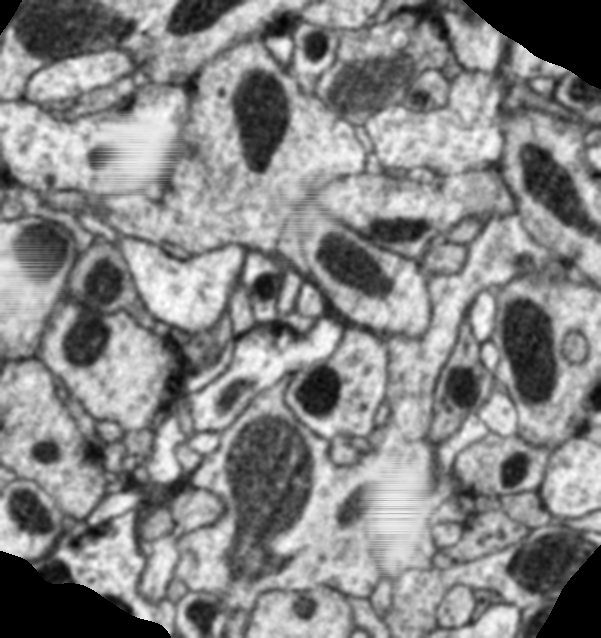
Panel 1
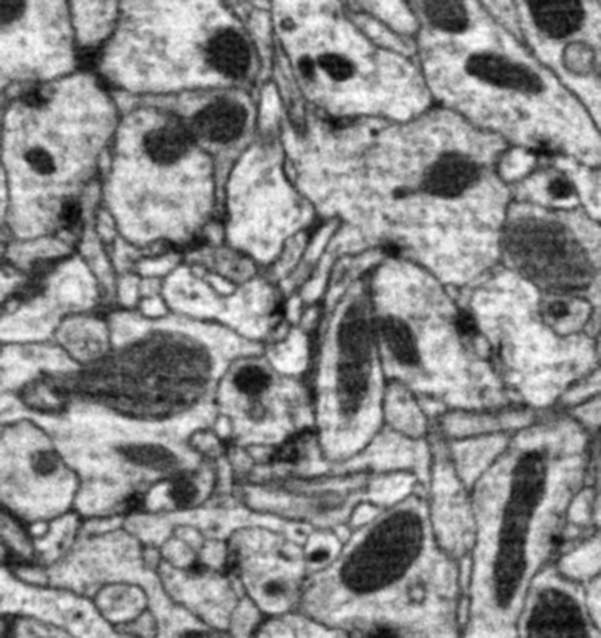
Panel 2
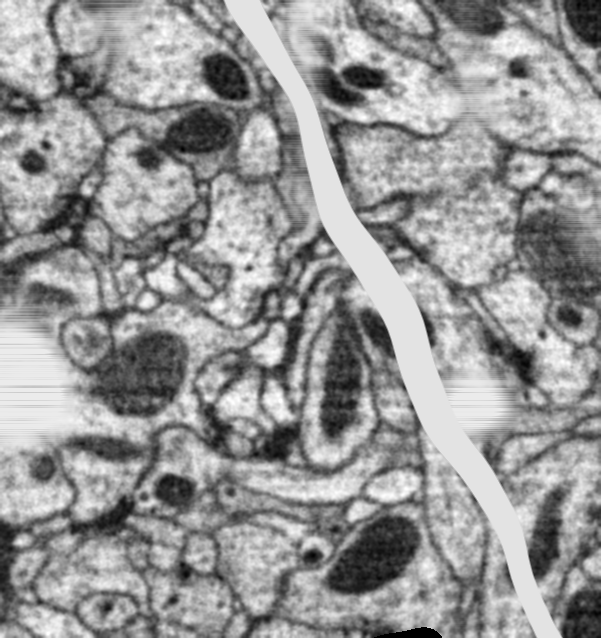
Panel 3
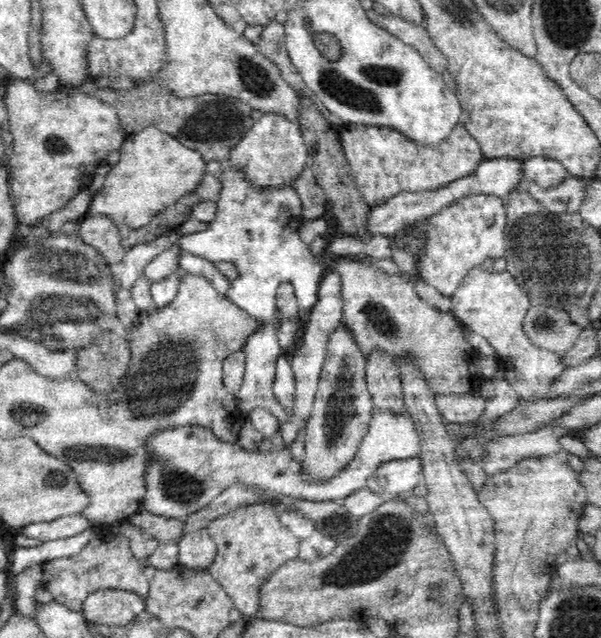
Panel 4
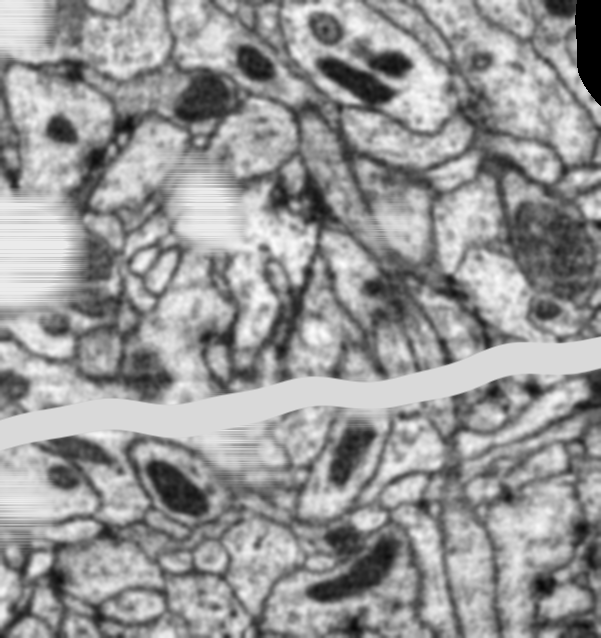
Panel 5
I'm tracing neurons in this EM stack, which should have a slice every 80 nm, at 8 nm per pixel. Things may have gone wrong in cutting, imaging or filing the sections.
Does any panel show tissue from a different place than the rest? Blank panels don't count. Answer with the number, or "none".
none

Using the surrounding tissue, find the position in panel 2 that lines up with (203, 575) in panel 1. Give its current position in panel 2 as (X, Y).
(16, 366)

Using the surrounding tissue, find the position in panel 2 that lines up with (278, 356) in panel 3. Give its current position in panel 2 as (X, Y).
(297, 363)

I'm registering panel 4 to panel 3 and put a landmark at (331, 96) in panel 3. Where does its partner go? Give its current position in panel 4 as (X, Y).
(332, 94)

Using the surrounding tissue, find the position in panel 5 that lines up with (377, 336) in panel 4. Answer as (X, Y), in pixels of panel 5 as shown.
(386, 319)

